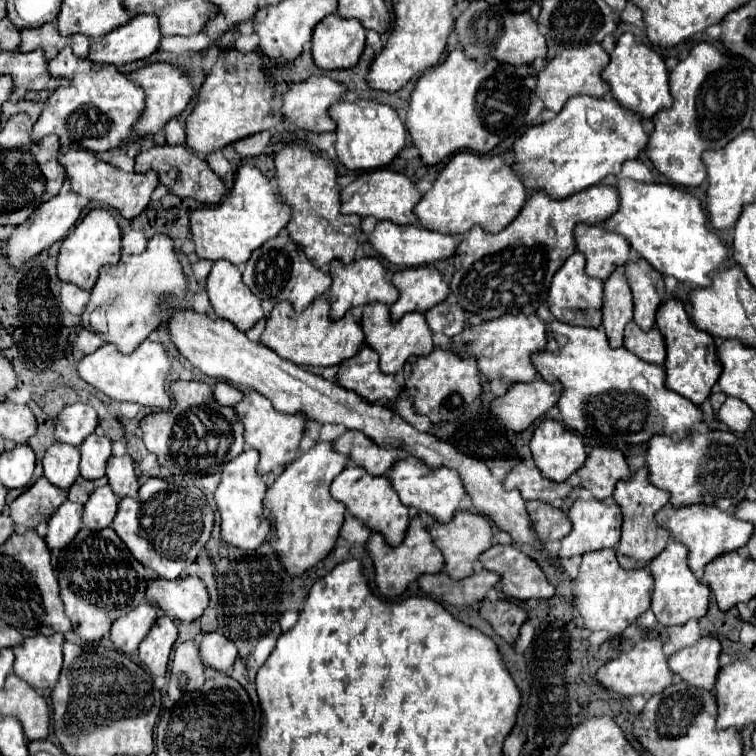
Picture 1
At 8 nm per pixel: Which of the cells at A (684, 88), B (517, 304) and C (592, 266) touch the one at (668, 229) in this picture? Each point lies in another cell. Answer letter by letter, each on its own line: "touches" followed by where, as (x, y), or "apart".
A: touches (672, 183)
B: touches (618, 203)
C: touches (618, 233)

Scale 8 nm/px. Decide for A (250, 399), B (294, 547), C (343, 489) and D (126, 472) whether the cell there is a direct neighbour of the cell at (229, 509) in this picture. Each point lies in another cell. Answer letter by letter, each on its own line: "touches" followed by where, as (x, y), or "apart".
A: touches (258, 458)
B: touches (266, 513)
C: apart
D: apart

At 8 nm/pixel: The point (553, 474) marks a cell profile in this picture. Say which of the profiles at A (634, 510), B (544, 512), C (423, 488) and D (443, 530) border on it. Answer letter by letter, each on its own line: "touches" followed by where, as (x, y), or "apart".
A: apart
B: apart
C: apart
D: apart

